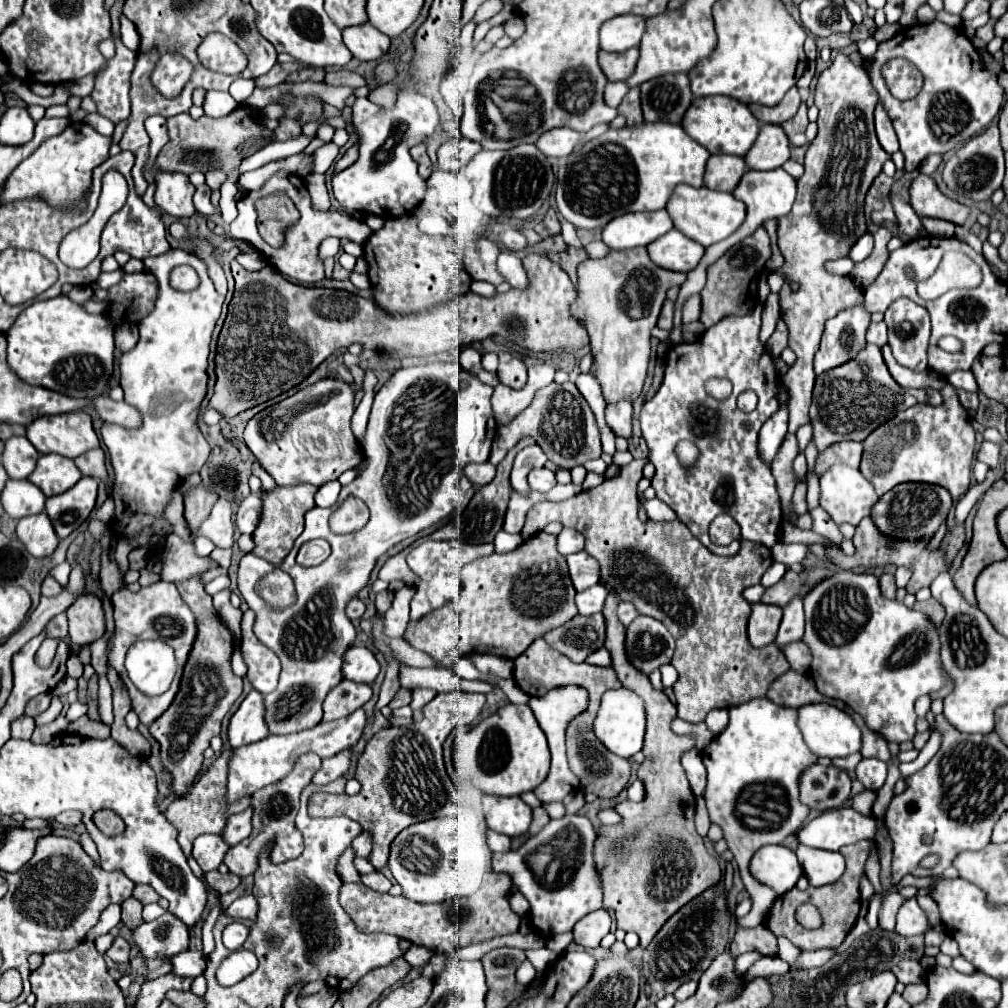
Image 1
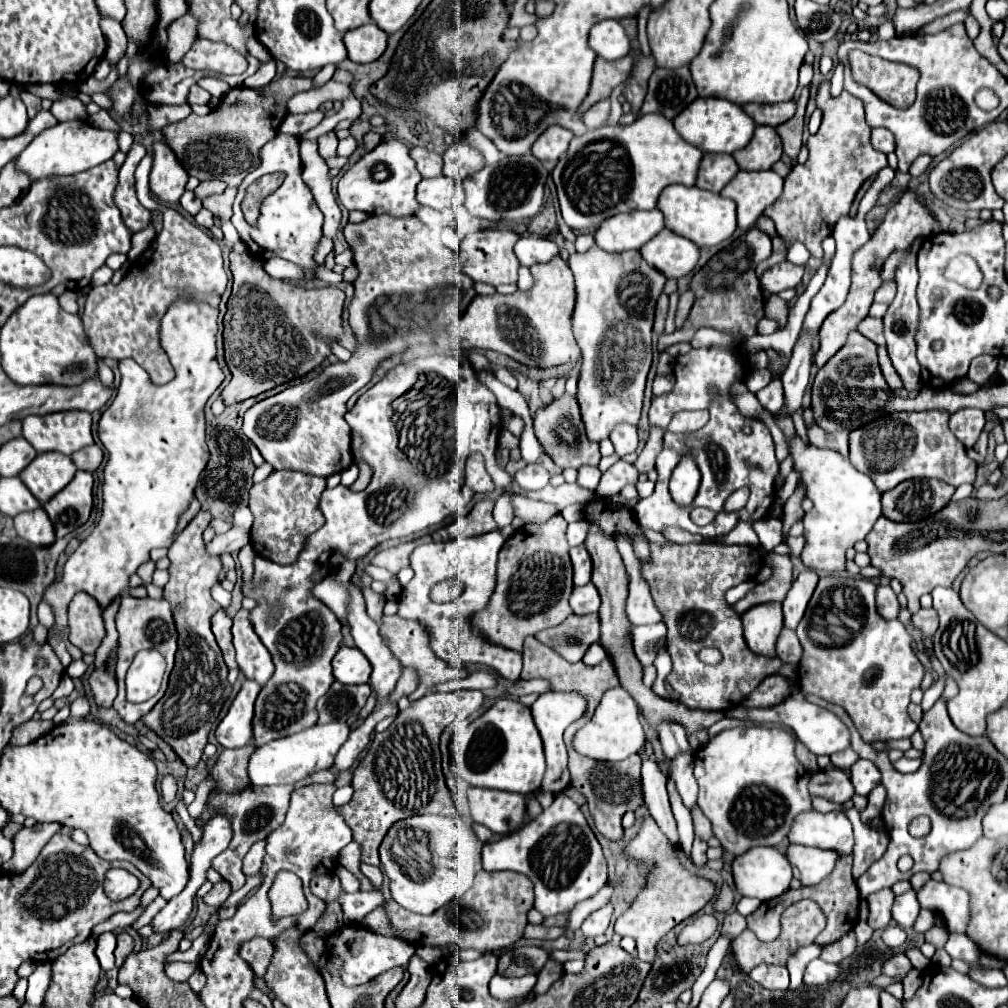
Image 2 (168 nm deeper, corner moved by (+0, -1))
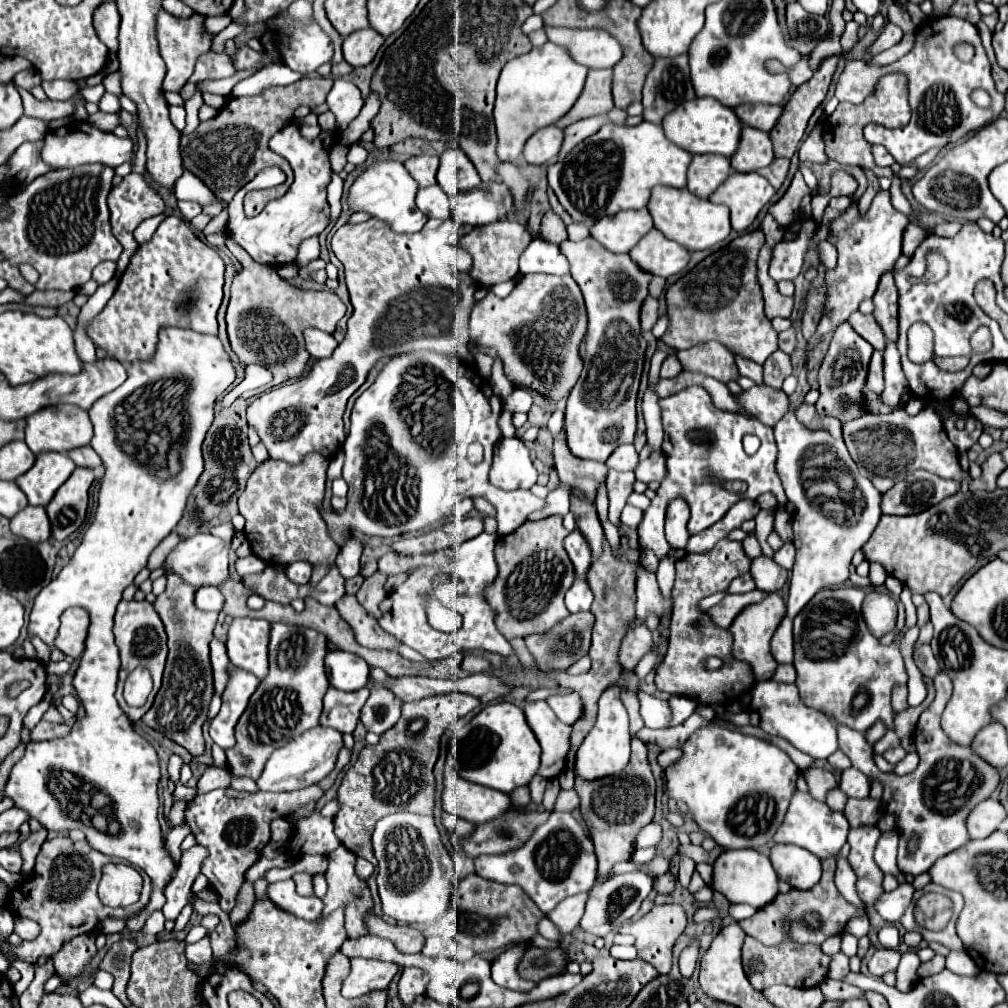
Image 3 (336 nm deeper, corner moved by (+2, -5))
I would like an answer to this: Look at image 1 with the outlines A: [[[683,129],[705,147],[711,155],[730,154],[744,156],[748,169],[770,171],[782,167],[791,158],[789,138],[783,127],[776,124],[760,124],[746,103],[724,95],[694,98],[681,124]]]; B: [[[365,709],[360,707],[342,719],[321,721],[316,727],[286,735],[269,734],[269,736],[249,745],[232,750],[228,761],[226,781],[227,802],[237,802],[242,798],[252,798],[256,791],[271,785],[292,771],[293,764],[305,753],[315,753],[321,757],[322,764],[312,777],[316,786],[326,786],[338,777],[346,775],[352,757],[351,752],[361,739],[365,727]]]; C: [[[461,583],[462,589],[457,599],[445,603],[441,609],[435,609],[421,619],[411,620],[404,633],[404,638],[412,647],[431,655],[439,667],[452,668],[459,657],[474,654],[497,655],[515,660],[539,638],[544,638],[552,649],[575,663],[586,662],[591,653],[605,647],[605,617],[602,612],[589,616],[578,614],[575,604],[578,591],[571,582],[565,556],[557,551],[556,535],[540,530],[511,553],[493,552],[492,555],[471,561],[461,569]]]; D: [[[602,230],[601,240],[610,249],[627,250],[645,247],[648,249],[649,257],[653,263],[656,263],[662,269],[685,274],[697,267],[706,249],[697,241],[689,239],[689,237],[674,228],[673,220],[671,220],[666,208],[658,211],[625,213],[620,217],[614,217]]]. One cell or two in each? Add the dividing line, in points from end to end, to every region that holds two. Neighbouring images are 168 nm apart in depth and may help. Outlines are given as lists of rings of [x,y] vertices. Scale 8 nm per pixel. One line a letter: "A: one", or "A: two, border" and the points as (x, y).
A: two, border (760, 124), (758, 134), (744, 156)
B: two, border (351, 750), (342, 750), (322, 760)
C: two, border (578, 614), (573, 615), (563, 624), (552, 628), (544, 637)
D: two, border (673, 228), (658, 236), (645, 247)

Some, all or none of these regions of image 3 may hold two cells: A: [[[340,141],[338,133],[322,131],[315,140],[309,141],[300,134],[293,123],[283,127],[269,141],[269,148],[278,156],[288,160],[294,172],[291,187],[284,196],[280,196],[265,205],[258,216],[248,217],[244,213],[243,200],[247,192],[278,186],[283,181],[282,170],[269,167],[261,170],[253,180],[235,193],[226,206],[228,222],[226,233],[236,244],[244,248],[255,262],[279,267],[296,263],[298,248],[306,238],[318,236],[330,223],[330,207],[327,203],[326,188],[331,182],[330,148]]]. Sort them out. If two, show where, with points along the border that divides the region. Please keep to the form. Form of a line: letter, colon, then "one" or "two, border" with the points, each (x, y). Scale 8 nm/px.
A: one

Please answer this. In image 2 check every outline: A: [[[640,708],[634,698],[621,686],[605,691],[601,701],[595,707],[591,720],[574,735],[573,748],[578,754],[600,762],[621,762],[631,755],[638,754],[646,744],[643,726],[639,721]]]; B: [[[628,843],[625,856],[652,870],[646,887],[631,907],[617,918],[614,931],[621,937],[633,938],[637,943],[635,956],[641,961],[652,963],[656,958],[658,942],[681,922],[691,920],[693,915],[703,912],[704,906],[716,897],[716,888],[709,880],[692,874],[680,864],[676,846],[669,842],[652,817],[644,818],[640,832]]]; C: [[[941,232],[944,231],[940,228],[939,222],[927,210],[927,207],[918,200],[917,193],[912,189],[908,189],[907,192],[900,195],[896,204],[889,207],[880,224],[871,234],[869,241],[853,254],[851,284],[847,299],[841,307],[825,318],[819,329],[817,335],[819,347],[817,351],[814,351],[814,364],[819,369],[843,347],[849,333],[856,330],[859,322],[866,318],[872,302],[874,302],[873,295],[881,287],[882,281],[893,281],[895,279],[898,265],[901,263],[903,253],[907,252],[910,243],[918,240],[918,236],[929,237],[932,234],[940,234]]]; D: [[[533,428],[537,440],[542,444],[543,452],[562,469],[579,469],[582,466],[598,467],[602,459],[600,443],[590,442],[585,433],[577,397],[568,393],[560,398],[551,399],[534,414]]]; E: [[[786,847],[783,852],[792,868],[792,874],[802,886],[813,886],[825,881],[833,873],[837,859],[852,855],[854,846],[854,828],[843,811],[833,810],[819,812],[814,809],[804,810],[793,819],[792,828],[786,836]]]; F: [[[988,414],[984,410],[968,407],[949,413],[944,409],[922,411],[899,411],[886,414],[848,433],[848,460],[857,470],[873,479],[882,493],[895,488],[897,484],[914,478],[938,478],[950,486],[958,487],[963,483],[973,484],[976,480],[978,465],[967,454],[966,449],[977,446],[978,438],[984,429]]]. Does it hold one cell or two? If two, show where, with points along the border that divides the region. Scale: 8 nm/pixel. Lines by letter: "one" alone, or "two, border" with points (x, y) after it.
A: one
B: one
C: two, border (903, 252), (894, 250), (884, 260), (879, 272), (882, 280)
D: one
E: two, border (787, 843), (792, 842), (830, 849), (840, 856)
F: two, border (950, 413), (947, 423), (948, 428), (966, 448)

